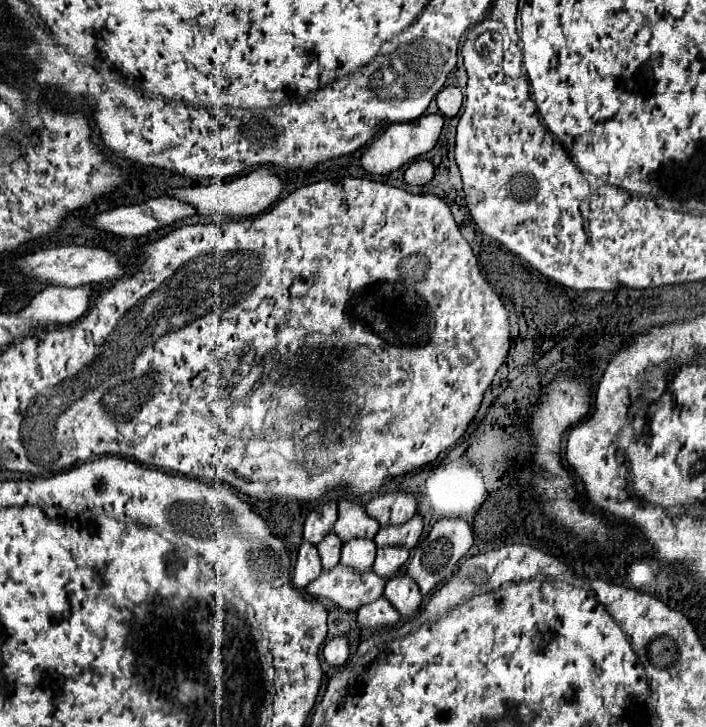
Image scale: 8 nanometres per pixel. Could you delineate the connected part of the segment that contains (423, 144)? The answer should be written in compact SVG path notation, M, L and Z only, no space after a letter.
M423 114L417 120L403 122L403 124L391 124L383 136L379 136L361 156L361 168L369 174L389 174L393 170L399 170L403 164L413 162L421 154L427 154L433 150L433 146L439 140L443 128L443 116L441 114Z

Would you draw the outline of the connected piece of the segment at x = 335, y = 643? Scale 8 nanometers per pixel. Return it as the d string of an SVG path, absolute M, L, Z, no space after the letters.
M337 636L333 640L329 640L323 648L323 656L325 656L325 662L331 664L333 668L341 668L345 666L347 658L349 658L349 646L347 646L347 640L343 636Z

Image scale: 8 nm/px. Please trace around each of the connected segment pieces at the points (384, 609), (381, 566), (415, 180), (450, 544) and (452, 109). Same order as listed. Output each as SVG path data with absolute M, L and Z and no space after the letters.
M379 598L371 604L365 604L357 610L357 620L363 628L369 628L369 630L381 630L381 628L387 628L387 626L395 626L399 622L399 612L385 600L385 598Z
M379 548L373 564L373 572L389 580L401 572L407 560L409 560L409 552L405 548Z
M415 160L405 170L405 182L413 186L423 186L433 178L433 164L429 160Z
M443 518L443 520L435 522L435 526L429 532L429 536L425 538L425 542L421 542L413 550L411 560L407 564L407 574L415 580L421 594L429 596L449 576L453 576L453 572L457 570L457 562L469 552L471 546L473 546L473 532L471 532L469 524L465 520L461 520L461 518Z
M447 86L437 94L439 112L443 116L447 116L447 118L457 116L457 112L461 110L461 104L463 104L463 94L461 94L461 90L457 86Z

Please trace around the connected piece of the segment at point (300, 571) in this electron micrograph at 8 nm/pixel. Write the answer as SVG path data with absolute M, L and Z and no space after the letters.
M303 542L299 548L295 572L293 572L295 588L303 590L311 580L315 580L315 576L319 576L319 572L321 572L321 560L319 560L317 548L309 542Z

